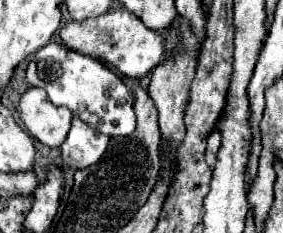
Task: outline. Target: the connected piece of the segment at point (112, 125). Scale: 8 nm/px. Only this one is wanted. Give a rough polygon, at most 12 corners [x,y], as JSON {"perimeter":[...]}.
{"perimeter":[[50,42],[30,86],[106,136],[136,128],[134,94],[92,56]]}

